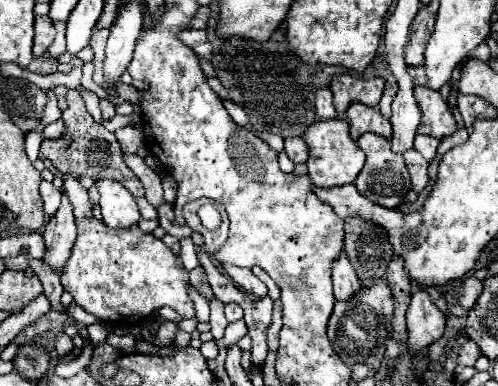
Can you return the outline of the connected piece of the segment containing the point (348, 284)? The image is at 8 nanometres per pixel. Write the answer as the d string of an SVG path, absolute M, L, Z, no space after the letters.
M340 252L338 258L332 262L332 282L334 282L336 300L346 300L360 288L356 270L346 252Z

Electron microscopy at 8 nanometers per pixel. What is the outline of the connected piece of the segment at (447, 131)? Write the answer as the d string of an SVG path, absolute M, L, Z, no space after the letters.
M416 86L414 96L422 110L422 122L418 126L418 132L442 138L450 136L456 130L456 120L440 92L426 86Z

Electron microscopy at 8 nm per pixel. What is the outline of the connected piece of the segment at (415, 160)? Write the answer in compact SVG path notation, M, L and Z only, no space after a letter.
M410 148L406 154L404 154L404 160L406 160L406 166L408 166L408 172L410 172L410 178L412 178L412 188L416 192L422 192L428 184L428 160L414 148Z

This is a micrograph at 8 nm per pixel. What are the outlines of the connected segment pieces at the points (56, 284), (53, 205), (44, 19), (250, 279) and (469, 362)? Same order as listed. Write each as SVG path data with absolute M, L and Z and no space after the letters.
M30 258L28 262L30 262L30 268L34 270L34 274L40 278L46 296L50 296L50 302L54 304L54 310L64 312L64 308L62 308L62 304L60 304L60 296L62 296L62 292L64 292L62 284L60 284L60 274L54 272L52 268L46 268L46 266L42 264L42 260L38 260L38 258Z
M42 180L40 184L40 196L42 196L42 202L44 202L44 212L48 216L52 216L58 206L60 206L60 198L62 198L62 192L48 180Z
M36 16L34 20L34 56L42 56L48 46L54 42L54 26L48 16Z
M222 264L222 270L232 278L232 282L234 282L240 290L244 290L244 292L248 292L248 294L254 294L254 296L258 296L258 298L266 296L266 292L268 292L266 284L260 282L260 280L252 274L252 270L248 270L248 268L238 268L238 266L232 266L232 264Z
M466 340L460 354L458 354L458 362L462 366L474 366L478 358L480 358L480 348L472 340Z

